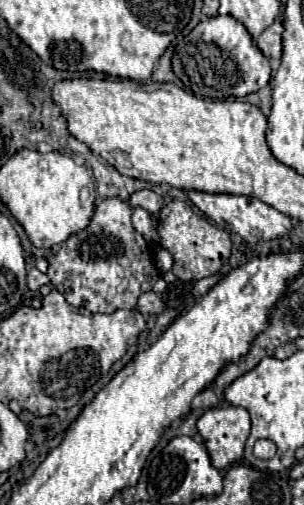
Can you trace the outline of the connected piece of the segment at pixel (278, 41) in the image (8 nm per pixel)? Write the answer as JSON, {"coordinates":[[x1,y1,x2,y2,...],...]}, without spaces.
{"coordinates":[[277,19,273,25,269,25,259,37,257,37,257,47,271,59,273,71,279,69,281,63,281,51,283,51,283,21]]}

